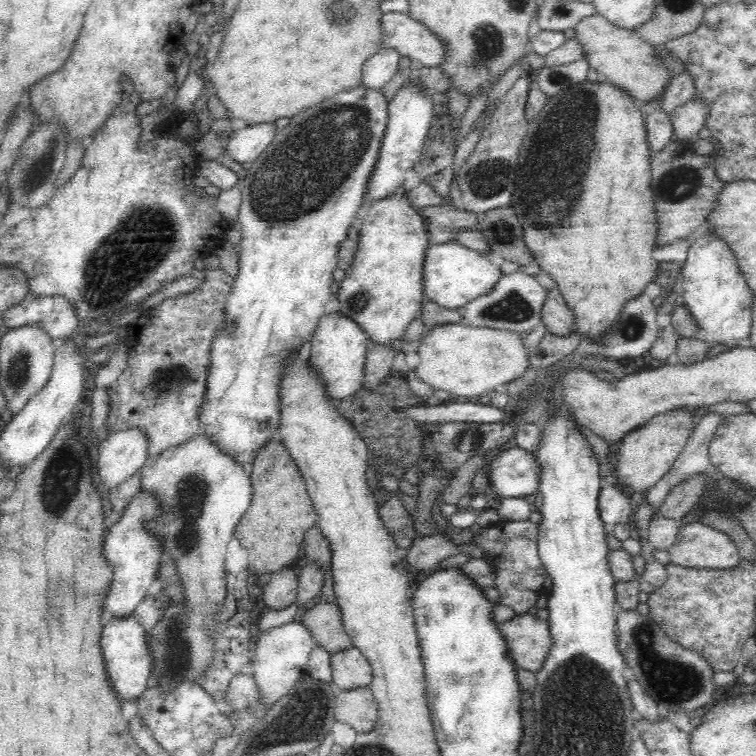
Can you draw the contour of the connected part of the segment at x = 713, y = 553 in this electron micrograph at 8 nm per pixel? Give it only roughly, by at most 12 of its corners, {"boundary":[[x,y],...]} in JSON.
{"boundary":[[704,522],[682,524],[671,564],[693,570],[737,568],[734,541]]}

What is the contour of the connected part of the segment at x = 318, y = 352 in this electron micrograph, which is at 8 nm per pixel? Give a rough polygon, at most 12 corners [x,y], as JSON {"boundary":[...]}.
{"boundary":[[333,308],[307,368],[337,406],[361,387],[368,337]]}

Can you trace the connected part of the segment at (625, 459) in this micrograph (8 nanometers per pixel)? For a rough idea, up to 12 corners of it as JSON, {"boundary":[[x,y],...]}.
{"boundary":[[686,408],[657,415],[611,447],[616,486],[641,498],[694,429]]}

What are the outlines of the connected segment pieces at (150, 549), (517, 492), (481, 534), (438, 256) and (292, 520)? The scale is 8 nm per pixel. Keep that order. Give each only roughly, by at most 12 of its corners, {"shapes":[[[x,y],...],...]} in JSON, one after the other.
{"shapes":[[[138,494],[112,525],[102,559],[112,569],[101,610],[132,616],[164,559],[141,520],[158,513]],[[520,448],[498,452],[485,466],[504,498],[538,490],[537,456]],[[500,522],[472,533],[495,570],[492,607],[526,613],[551,589],[537,525]],[[452,240],[426,247],[423,298],[459,310],[500,275]],[[283,444],[250,475],[234,537],[254,576],[294,566],[318,517]]]}

